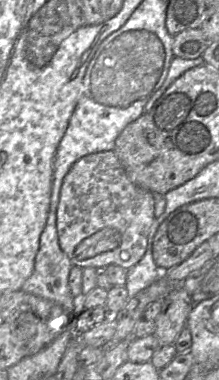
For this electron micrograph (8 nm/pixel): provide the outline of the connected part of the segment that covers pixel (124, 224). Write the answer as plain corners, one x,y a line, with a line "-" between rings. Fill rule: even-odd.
113,150
80,158
63,180
57,207
57,234
60,247
73,266
117,265
128,270
146,253
154,218
152,193
129,180

